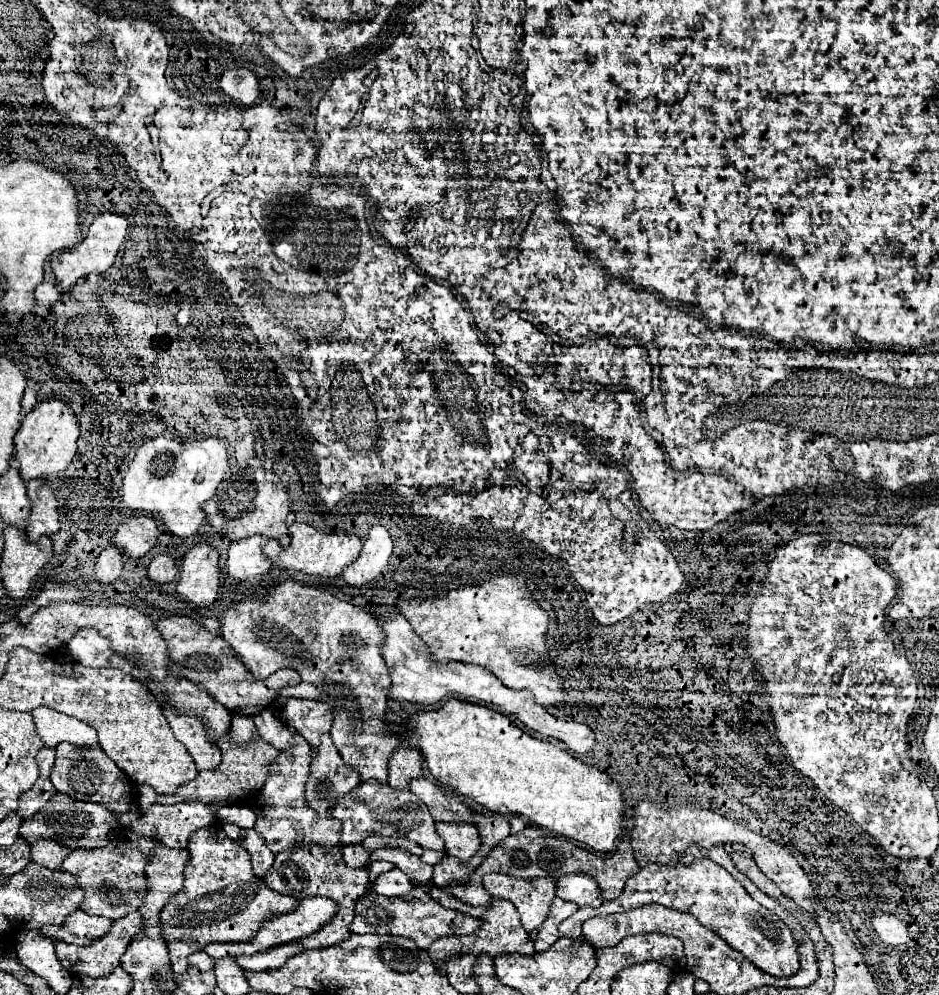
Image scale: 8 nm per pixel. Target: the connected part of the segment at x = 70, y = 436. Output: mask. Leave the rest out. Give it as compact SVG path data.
M60 399L40 403L22 419L22 427L14 437L20 477L24 481L30 481L62 473L76 455L76 439L78 439L78 421L72 409L66 407Z

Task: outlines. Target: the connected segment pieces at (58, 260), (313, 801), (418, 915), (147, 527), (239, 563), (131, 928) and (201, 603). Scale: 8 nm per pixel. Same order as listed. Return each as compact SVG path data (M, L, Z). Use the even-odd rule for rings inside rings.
M104 213L104 215L96 217L88 229L86 239L80 245L76 245L74 249L64 251L52 259L52 271L58 279L58 283L62 287L70 287L80 277L86 277L90 273L106 273L106 269L110 269L110 265L114 263L114 257L116 257L124 237L126 237L126 229L128 229L128 223L118 213Z
M330 735L320 737L320 745L312 751L310 775L306 781L306 803L318 815L328 815L330 809L360 783L358 773L344 765Z
M414 887L408 897L384 897L366 895L356 905L356 917L350 925L352 933L378 933L378 935L400 935L416 941L420 949L428 949L438 937L446 935L472 935L480 929L480 919L464 915L460 911L448 911L438 901L434 901L420 887Z
M142 515L122 523L110 543L118 545L124 557L142 557L156 545L158 535L160 535L160 529L156 521Z
M260 535L230 543L226 569L236 581L254 579L254 577L270 571L270 561L262 555L264 543L266 543L266 539Z
M134 911L118 921L112 923L110 931L106 933L106 937L94 941L92 945L88 947L76 947L76 945L70 945L70 943L62 943L62 941L56 941L56 957L60 959L60 963L64 965L64 969L68 973L80 973L80 975L88 975L88 977L106 977L110 975L116 967L120 967L120 957L122 953L126 953L130 941L142 931L142 915L140 911Z
M206 543L192 547L184 555L180 579L176 585L182 601L194 603L198 607L210 607L214 603L220 579L218 557L218 551Z

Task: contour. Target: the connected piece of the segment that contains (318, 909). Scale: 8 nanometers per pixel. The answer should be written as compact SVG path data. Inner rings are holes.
M308 897L308 899L300 901L296 911L286 913L286 915L276 917L276 919L270 919L270 921L264 921L264 925L260 927L260 931L256 933L256 937L250 943L212 943L212 945L206 945L204 951L214 959L254 955L262 949L272 949L272 947L278 947L278 945L284 945L284 943L290 943L290 941L300 941L300 939L316 933L318 929L322 929L322 925L330 923L336 913L338 913L338 903L336 901L326 899L326 897Z

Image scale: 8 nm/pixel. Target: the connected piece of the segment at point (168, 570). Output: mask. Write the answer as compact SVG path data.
M158 555L148 565L148 579L152 579L154 583L168 583L176 577L176 573L178 573L176 561L168 555Z

